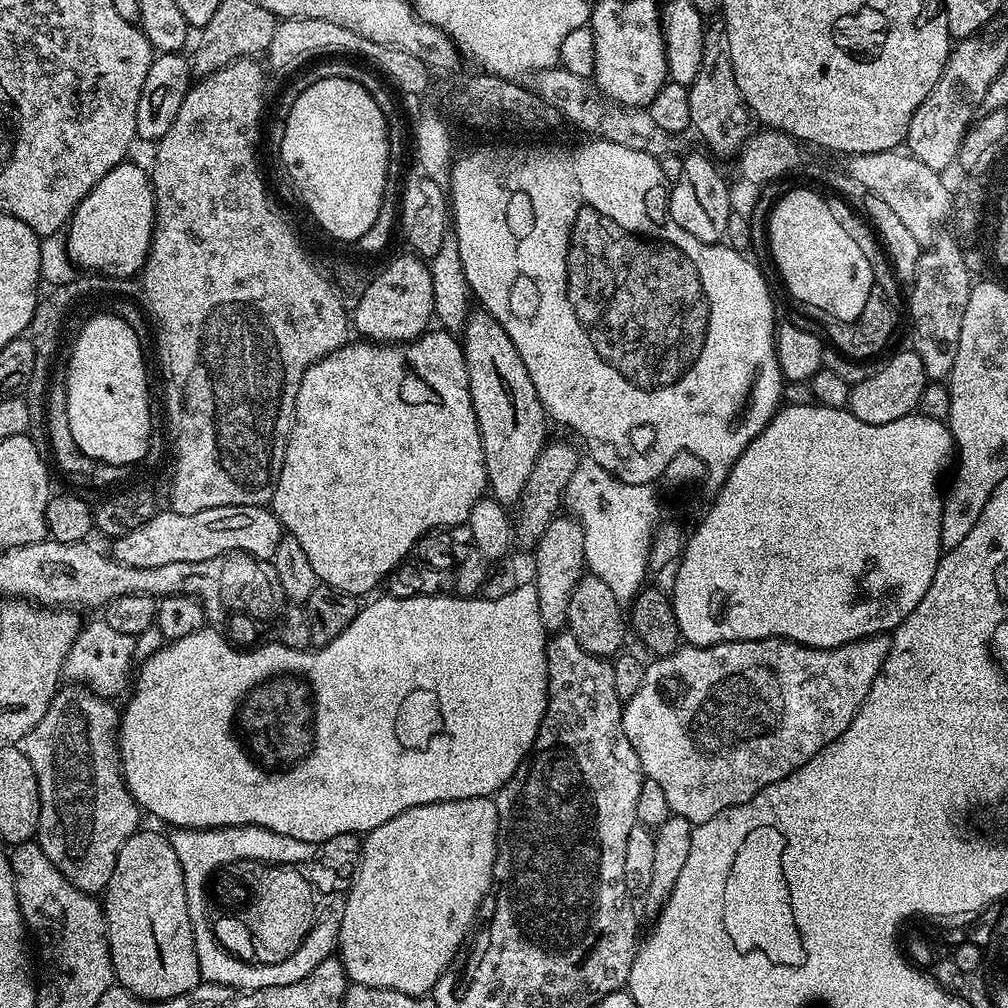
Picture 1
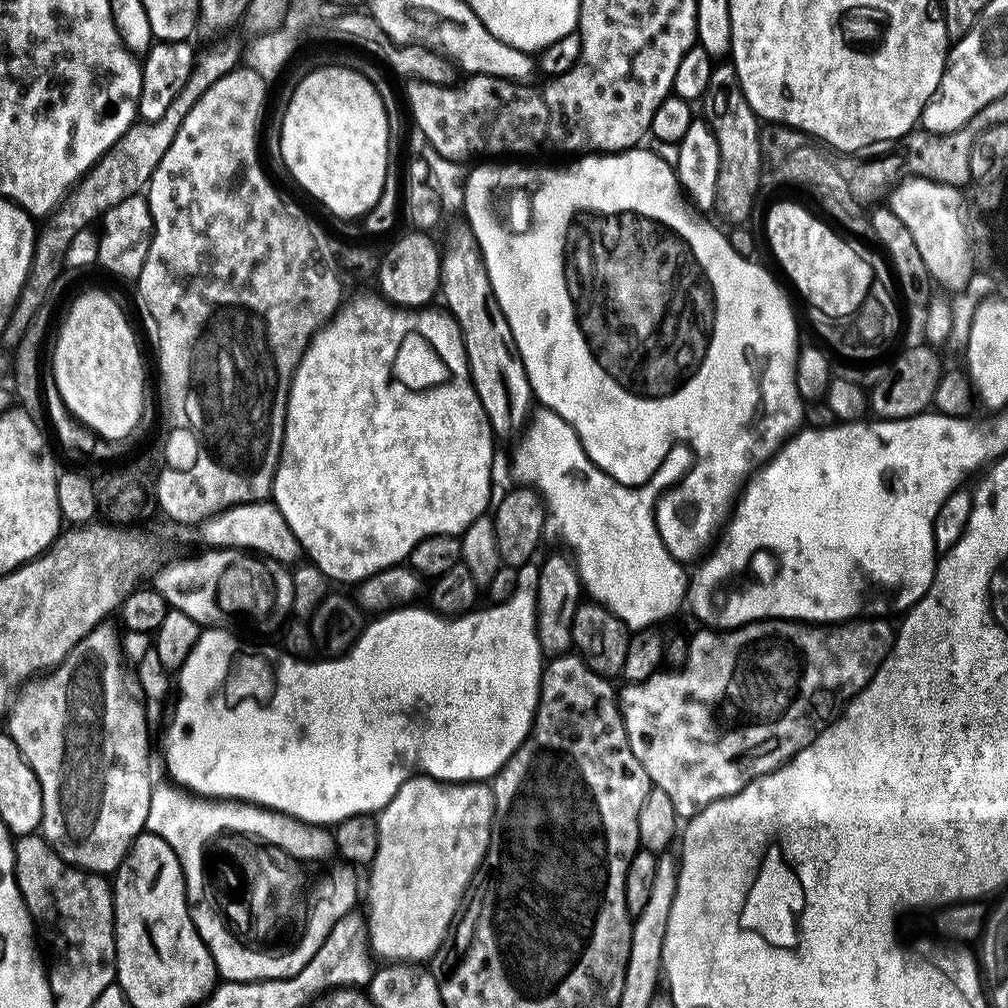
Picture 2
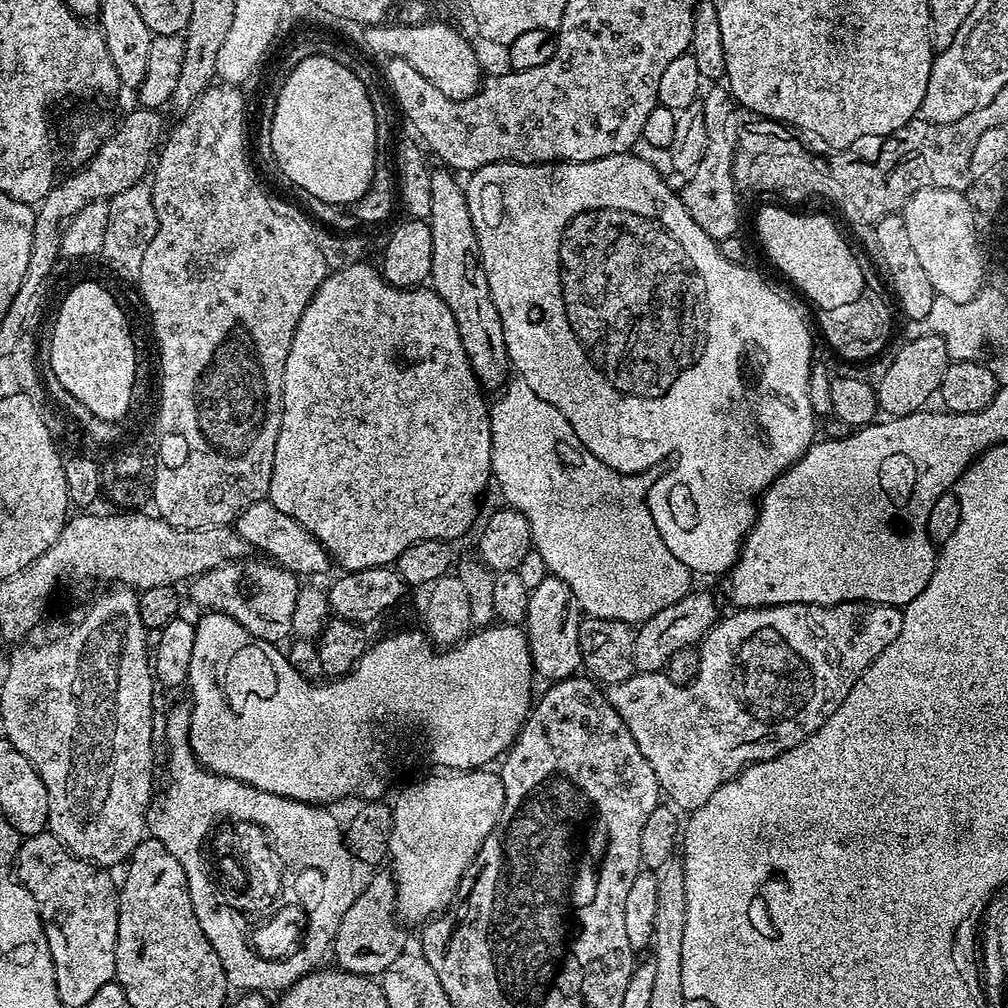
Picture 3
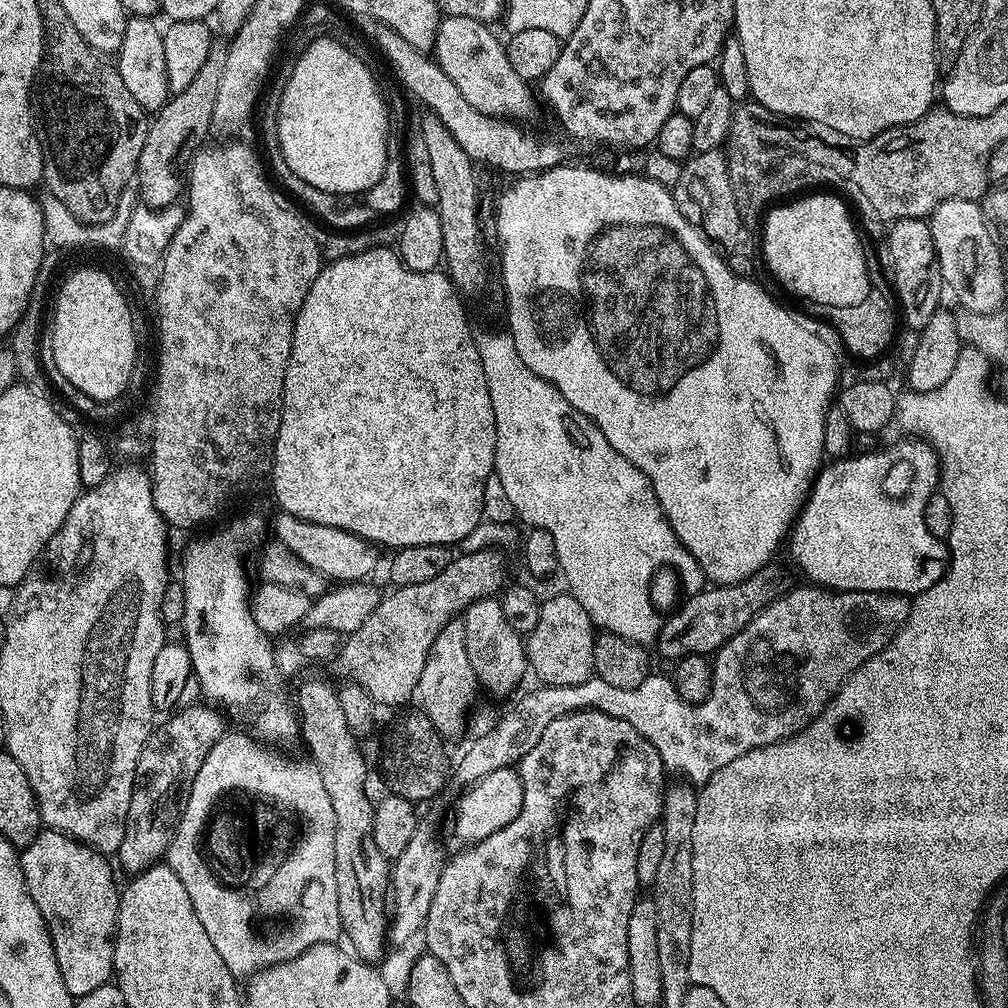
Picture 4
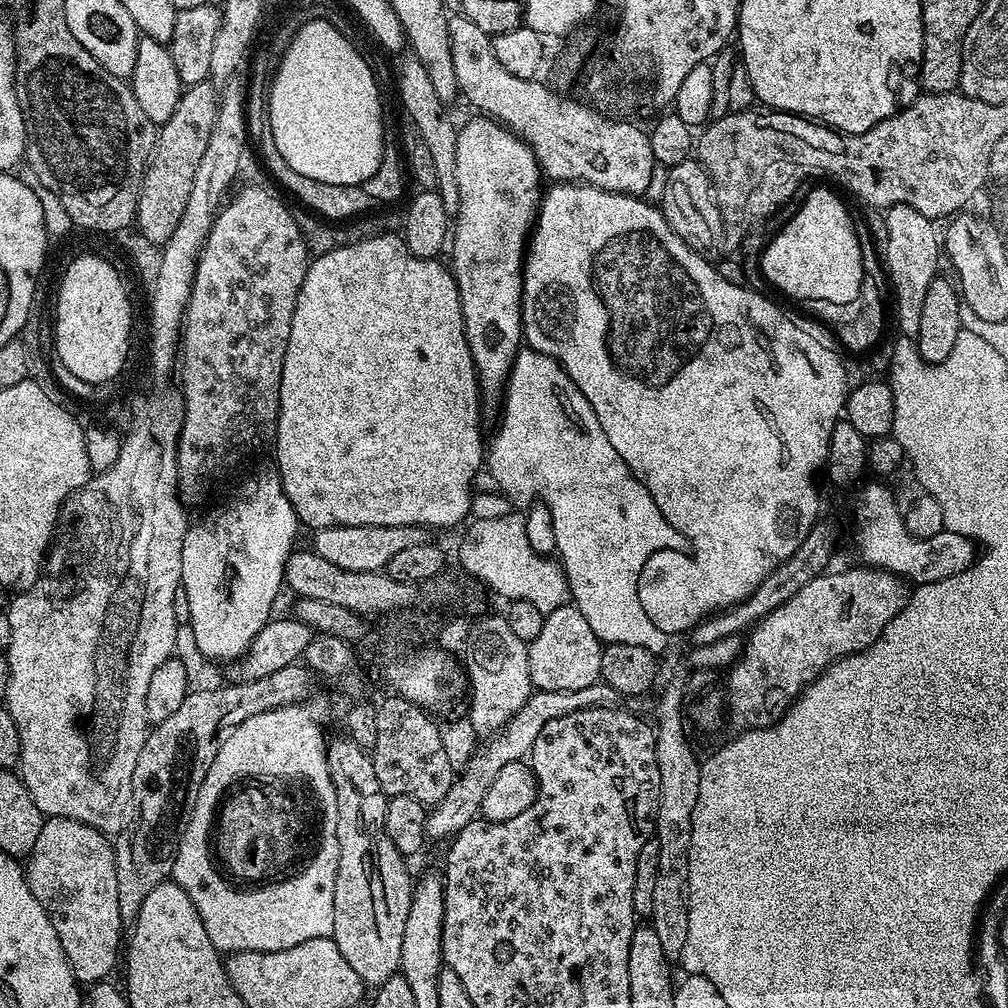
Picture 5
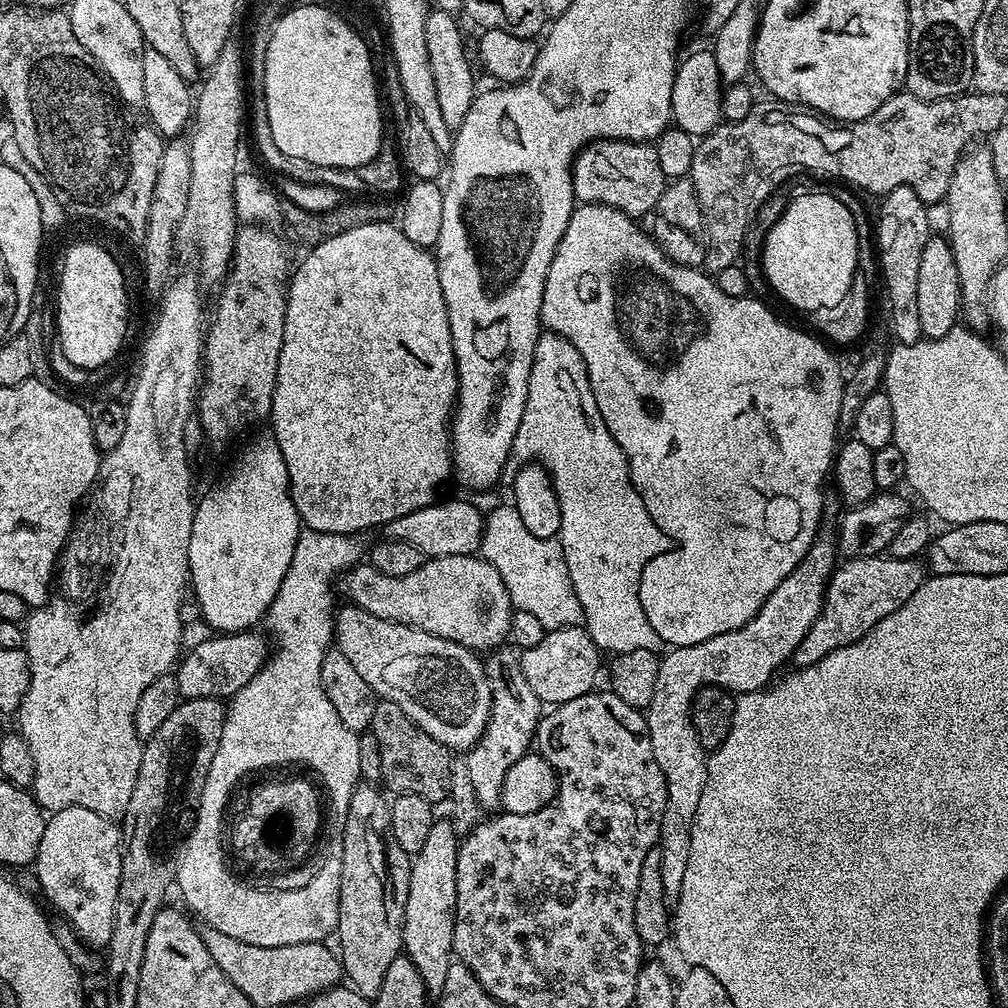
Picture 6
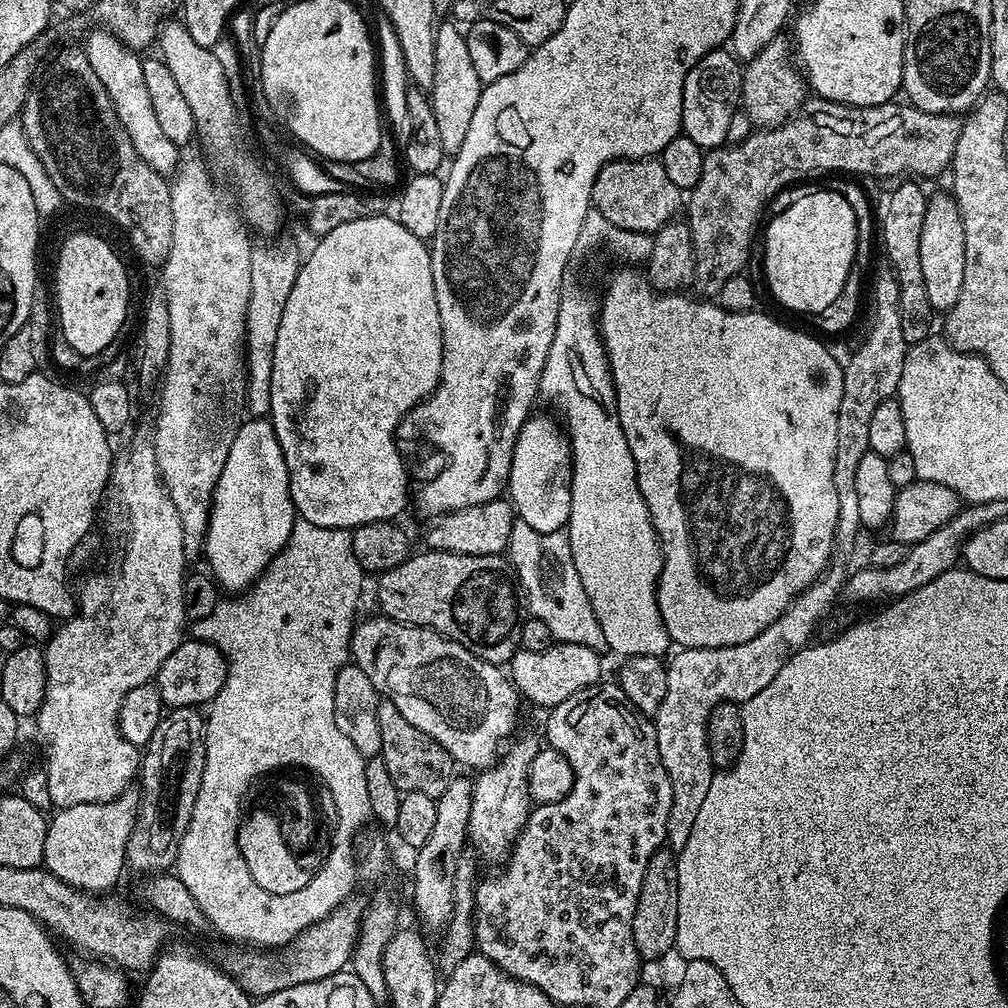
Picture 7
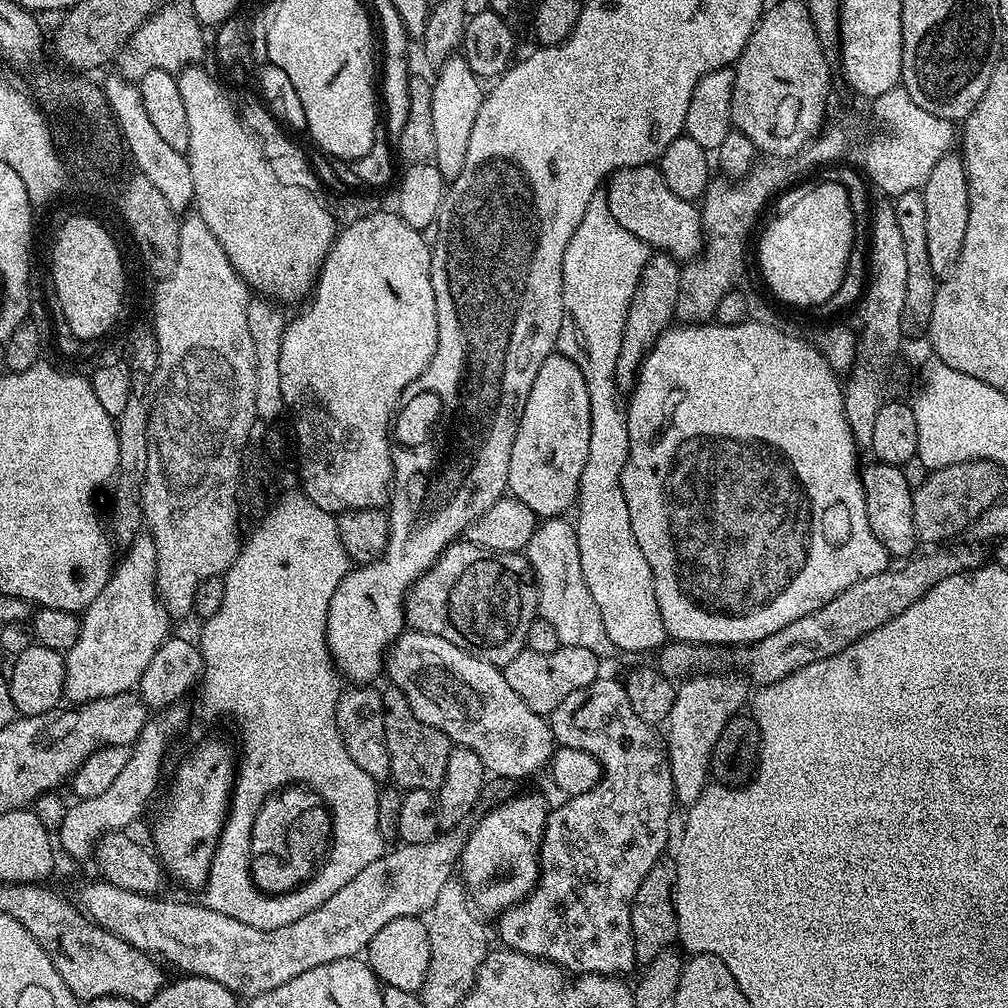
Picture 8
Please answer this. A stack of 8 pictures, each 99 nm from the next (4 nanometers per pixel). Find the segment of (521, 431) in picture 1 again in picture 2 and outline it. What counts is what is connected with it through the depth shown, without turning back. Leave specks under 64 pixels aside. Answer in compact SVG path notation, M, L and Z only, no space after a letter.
M460 222L448 236L448 246L445 245L440 262L440 292L447 311L452 313L462 330L474 390L486 410L493 433L500 438L512 431L515 433L516 423L520 419L521 423L533 411L532 387L526 378L522 358L514 346L510 322L506 322L506 314L502 314L502 306L498 306L494 298L490 274L486 274L480 247L467 223Z

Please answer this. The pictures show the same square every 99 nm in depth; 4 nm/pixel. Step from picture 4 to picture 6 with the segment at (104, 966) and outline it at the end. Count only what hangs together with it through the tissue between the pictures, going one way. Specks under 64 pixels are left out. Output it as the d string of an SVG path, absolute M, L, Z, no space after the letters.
M82 806L51 813L42 830L42 842L38 842L35 868L36 880L45 898L64 915L61 917L81 941L96 950L107 946L114 930L114 906L118 902L118 882L122 874L121 825L115 819L94 814L94 810L82 810Z

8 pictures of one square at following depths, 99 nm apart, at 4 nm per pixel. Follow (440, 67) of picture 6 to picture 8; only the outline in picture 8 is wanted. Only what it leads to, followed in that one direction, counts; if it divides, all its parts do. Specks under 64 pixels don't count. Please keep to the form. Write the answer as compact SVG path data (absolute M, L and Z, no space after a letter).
M454 54L439 69L440 72L432 80L434 94L434 163L437 170L444 175L445 181L451 182L462 174L462 166L466 166L466 150L470 146L470 134L474 130L474 118L478 118L478 110L482 106L486 92L480 84L481 77L470 71L470 62L462 54Z

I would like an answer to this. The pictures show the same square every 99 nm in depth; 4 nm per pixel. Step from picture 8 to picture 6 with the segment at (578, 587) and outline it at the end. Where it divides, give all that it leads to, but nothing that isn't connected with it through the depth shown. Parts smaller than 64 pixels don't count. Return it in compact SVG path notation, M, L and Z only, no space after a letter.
M505 502L492 513L487 513L484 532L480 535L479 553L502 575L513 607L536 615L545 631L577 627L583 621L581 603L574 594L559 539L534 538L534 534L526 530L515 504Z

